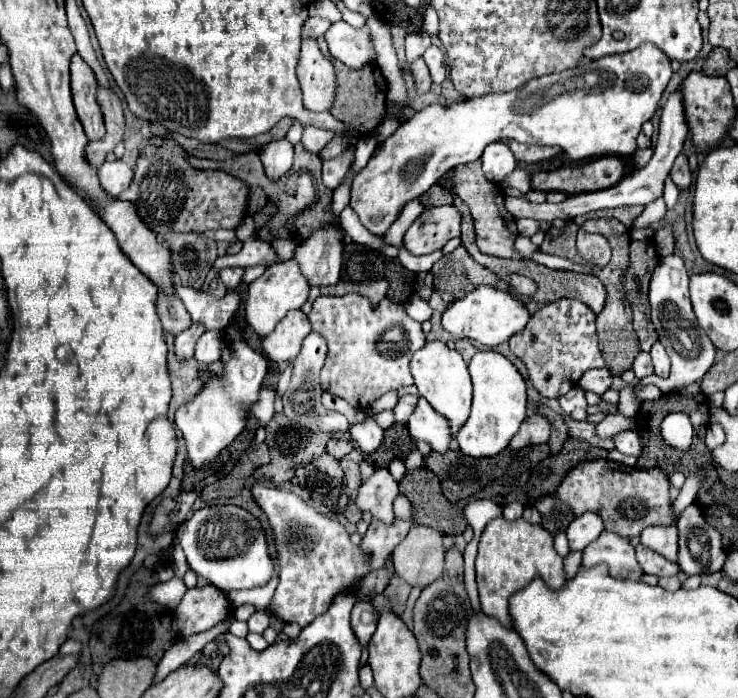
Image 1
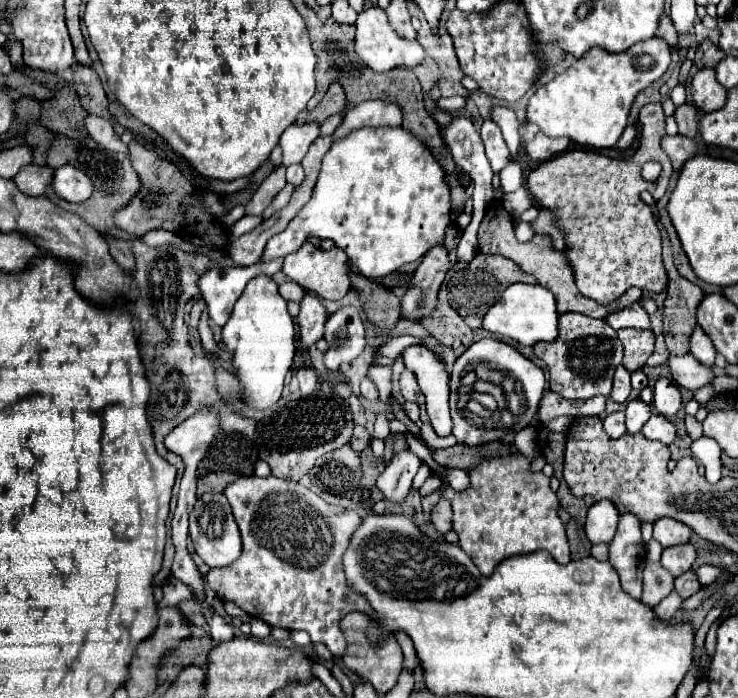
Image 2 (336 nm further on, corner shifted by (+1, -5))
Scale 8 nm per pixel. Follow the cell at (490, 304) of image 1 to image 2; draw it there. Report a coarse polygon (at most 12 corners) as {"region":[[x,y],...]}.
{"region":[[512,284],[486,312],[484,330],[524,346],[558,336],[556,298]]}

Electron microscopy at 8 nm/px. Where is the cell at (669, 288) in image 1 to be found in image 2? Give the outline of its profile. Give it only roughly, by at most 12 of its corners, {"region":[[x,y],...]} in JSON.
{"region":[[704,330],[690,338],[690,354],[704,366],[714,366],[716,348]]}

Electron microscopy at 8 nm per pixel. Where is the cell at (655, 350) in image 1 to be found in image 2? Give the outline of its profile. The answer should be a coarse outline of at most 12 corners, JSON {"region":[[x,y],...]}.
{"region":[[670,356],[672,380],[698,390],[714,380],[714,370],[696,358]]}

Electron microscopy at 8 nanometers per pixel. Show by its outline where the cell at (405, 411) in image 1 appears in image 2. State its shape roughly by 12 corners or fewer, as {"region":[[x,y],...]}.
{"region":[[414,372],[400,374],[400,390],[406,400],[424,404]]}

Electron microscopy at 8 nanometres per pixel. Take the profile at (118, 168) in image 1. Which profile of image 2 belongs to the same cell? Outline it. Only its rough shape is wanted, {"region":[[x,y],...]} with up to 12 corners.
{"region":[[72,166],[52,174],[54,192],[68,202],[92,194],[90,178]]}

